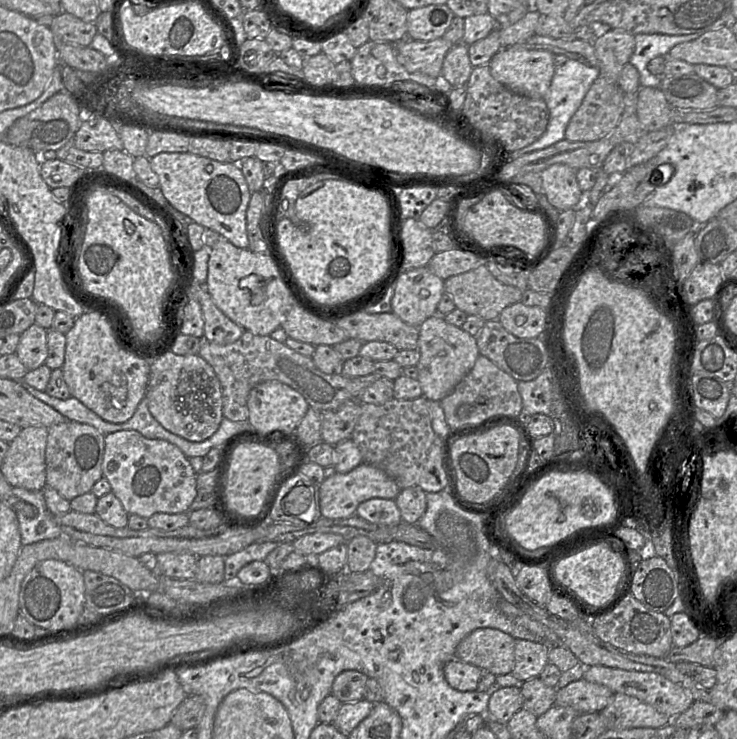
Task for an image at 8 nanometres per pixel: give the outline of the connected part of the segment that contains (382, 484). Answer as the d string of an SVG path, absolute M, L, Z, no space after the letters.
M365 462L347 473L328 471L319 485L321 515L328 519L346 519L355 515L360 503L372 498L395 500L400 491L400 486L386 472Z

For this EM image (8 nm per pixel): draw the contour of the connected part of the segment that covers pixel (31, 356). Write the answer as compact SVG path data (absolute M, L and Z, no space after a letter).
M34 323L20 335L16 354L29 371L45 364L48 356L47 334L48 330Z

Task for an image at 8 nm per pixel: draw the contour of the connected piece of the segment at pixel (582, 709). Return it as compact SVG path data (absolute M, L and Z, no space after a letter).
M582 678L557 689L554 704L571 707L578 713L599 713L611 702L613 694L606 686Z

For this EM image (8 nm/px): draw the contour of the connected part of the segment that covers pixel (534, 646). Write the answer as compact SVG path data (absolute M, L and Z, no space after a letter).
M516 639L511 674L521 682L538 677L548 663L549 648L542 641Z

